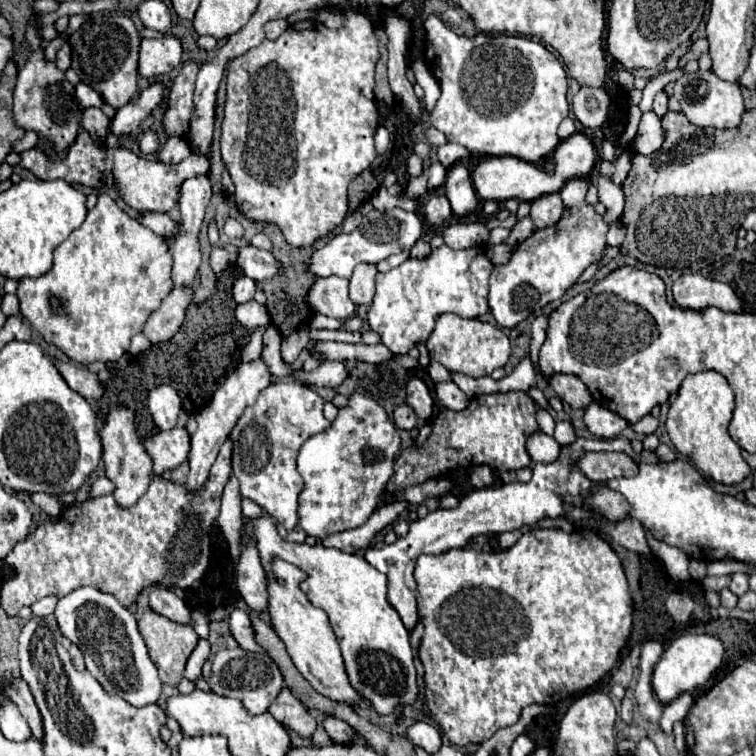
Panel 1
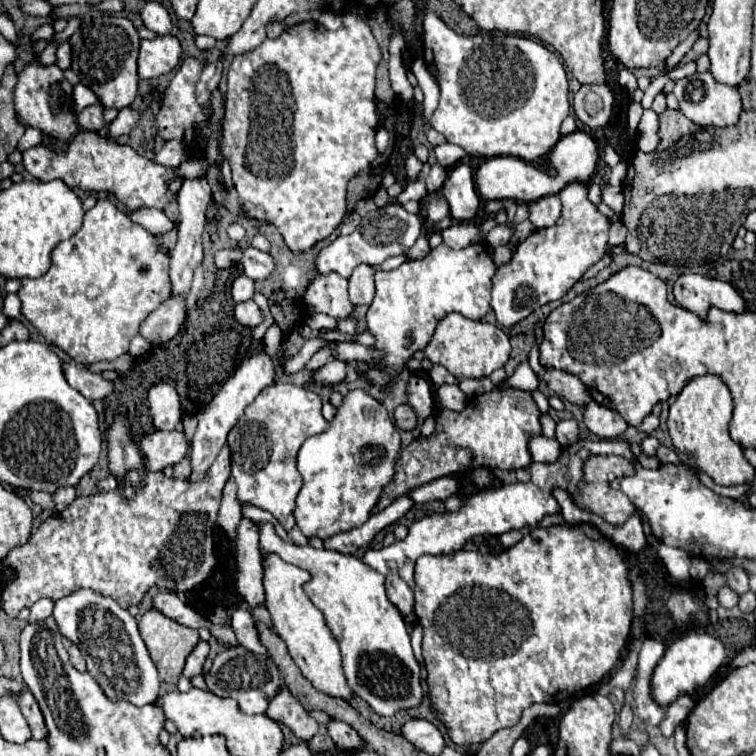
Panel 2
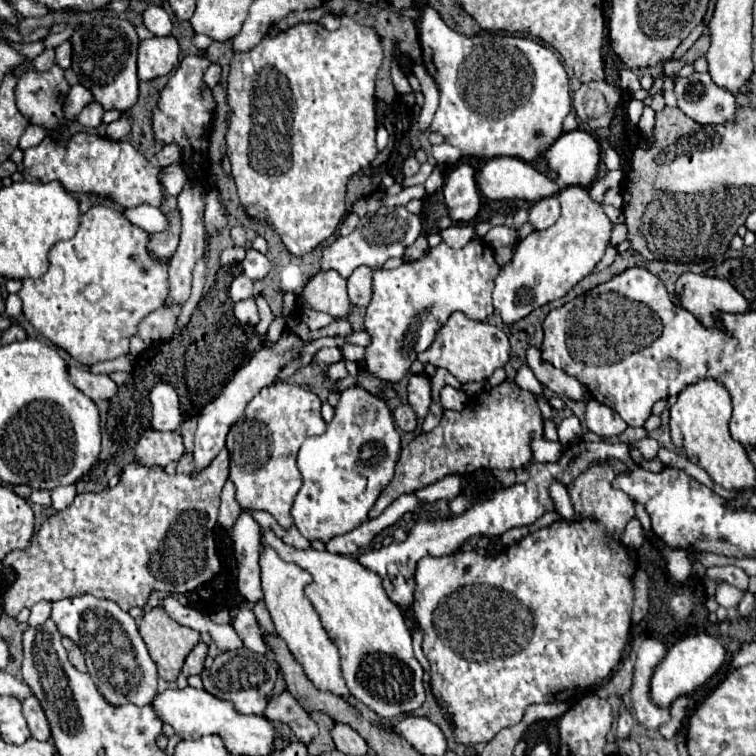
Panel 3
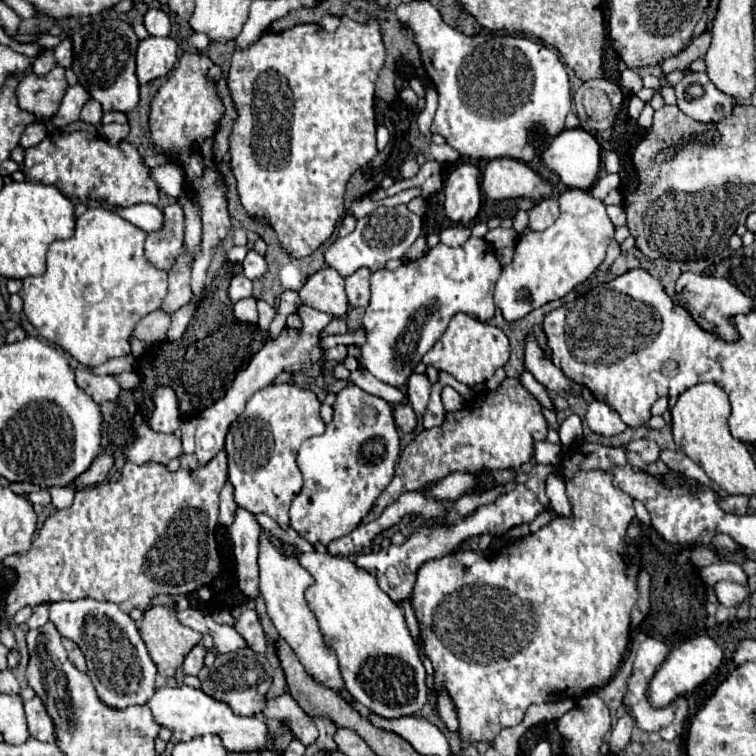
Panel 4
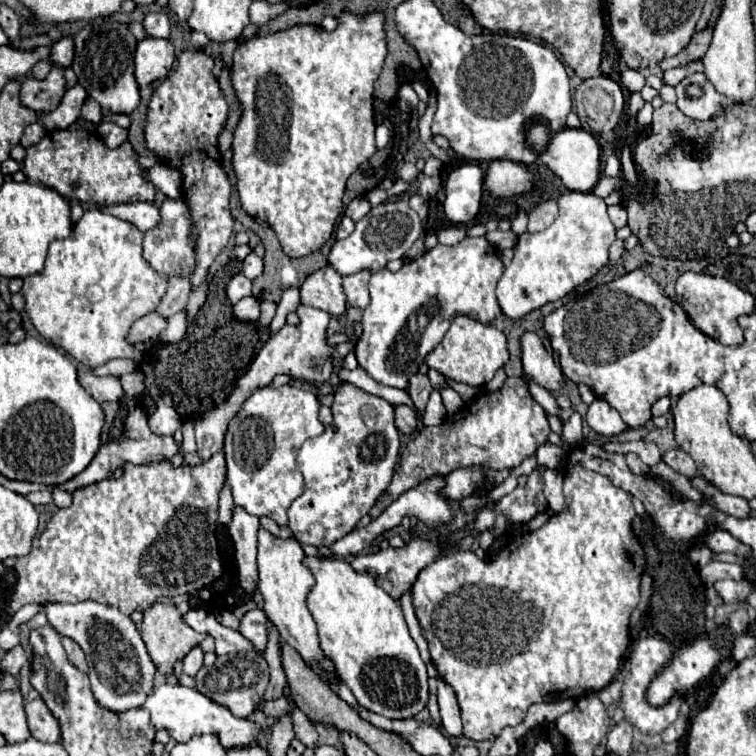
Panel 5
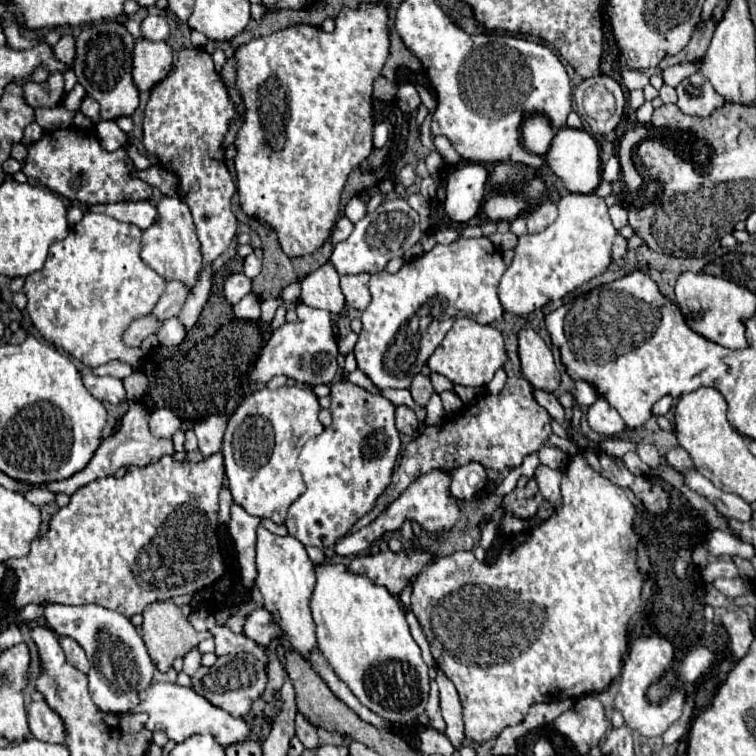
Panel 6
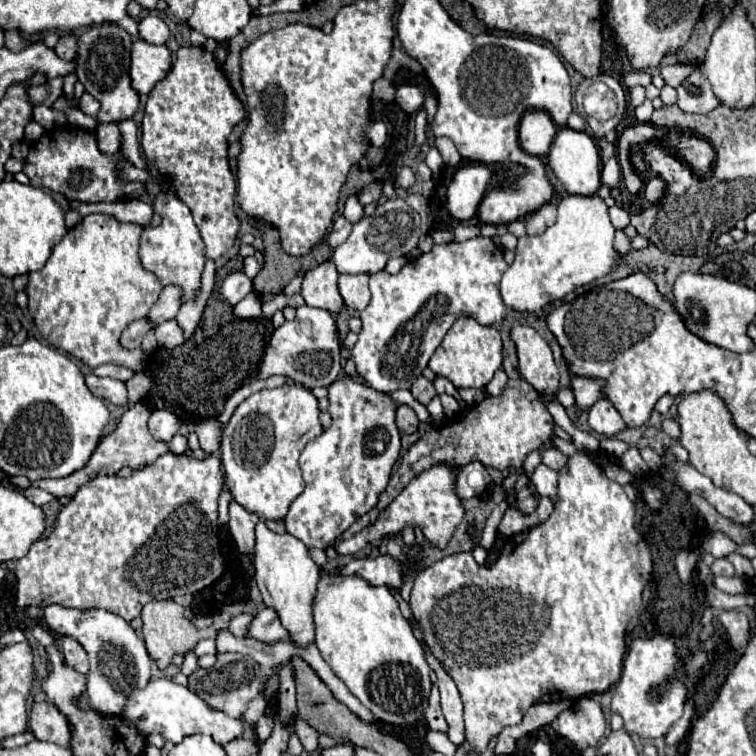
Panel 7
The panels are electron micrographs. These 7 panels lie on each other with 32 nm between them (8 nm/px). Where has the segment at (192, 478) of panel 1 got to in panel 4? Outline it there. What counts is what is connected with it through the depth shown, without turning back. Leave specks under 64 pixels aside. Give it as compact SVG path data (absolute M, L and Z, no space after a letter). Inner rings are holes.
M300 306L298 308L298 316L302 320L302 330L298 332L298 330L292 330L292 328L284 328L282 334L276 340L268 340L252 356L252 362L248 362L248 366L244 366L244 370L240 370L236 374L236 378L232 380L232 384L228 386L224 396L220 400L216 400L212 406L208 406L200 414L198 428L196 428L196 452L194 452L200 466L206 466L224 448L224 438L228 434L230 424L244 412L244 406L252 398L252 394L256 394L260 388L272 384L282 370L292 368L294 372L300 372L300 370L308 368L310 374L316 376L314 366L316 366L316 360L318 360L316 356L320 352L320 348L318 348L318 332L328 326L332 316L324 314L324 312L318 312L314 308L308 308L308 306Z

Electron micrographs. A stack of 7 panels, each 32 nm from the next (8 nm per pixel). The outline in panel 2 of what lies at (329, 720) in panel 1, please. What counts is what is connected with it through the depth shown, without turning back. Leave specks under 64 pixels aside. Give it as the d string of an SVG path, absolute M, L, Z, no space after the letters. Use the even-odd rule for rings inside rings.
M330 720L328 722L328 734L334 740L334 744L338 748L342 748L342 750L358 750L358 748L364 748L364 742L358 736L358 732L352 726L348 726L346 722Z

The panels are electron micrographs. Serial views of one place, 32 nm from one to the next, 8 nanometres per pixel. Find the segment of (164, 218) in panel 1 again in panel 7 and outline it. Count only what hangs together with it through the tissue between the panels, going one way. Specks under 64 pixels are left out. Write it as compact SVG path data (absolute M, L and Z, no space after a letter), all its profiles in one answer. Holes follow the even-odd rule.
M120 200L112 204L84 204L84 202L68 202L70 208L76 208L82 216L92 212L102 212L108 216L114 216L120 222L134 222L142 228L146 228L154 216L154 210L148 202L142 200Z

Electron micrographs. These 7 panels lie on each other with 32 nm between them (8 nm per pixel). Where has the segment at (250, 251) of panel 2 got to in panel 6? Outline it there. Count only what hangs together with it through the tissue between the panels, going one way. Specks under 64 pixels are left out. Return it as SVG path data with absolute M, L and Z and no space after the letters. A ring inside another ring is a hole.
M254 254L246 256L246 258L244 258L244 274L246 274L250 280L254 280L260 272L262 272L262 262L260 262Z

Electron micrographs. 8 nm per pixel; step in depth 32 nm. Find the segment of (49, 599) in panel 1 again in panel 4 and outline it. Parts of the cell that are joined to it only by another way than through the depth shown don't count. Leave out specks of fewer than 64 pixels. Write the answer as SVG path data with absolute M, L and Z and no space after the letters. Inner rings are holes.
M44 602L44 604L34 606L34 612L32 612L30 620L28 620L28 626L38 628L38 626L44 626L46 622L48 622L48 604Z

